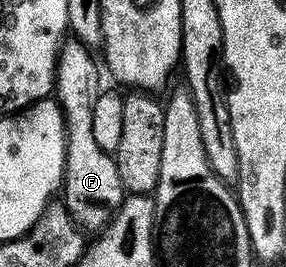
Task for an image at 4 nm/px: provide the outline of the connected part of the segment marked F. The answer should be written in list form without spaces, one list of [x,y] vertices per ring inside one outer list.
[[[75,40],[65,41],[64,45],[60,48],[60,58],[56,61],[56,84],[54,87],[54,97],[57,102],[59,102],[60,107],[64,109],[64,126],[68,129],[68,143],[66,144],[66,164],[64,165],[64,181],[62,183],[62,205],[64,205],[68,210],[68,215],[76,221],[77,226],[80,227],[81,231],[89,232],[88,230],[93,230],[92,232],[99,232],[104,229],[105,226],[111,222],[112,218],[115,216],[116,211],[120,209],[121,204],[124,202],[126,197],[126,191],[124,185],[122,184],[122,176],[118,176],[118,168],[116,167],[116,160],[113,155],[102,152],[102,148],[98,148],[98,144],[94,140],[94,100],[98,100],[98,96],[102,93],[102,86],[100,86],[100,70],[101,67],[98,65],[96,67],[96,62],[92,59],[93,51],[87,46],[83,46],[80,42]]]

